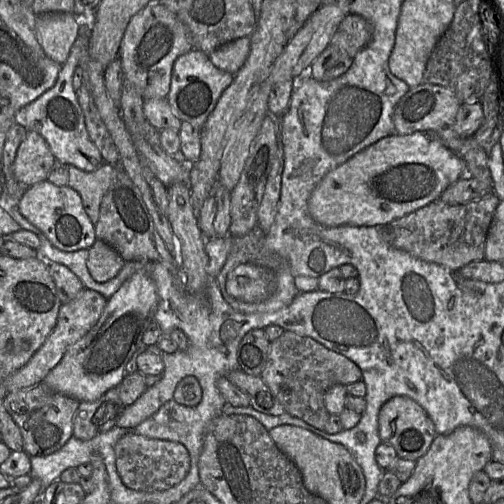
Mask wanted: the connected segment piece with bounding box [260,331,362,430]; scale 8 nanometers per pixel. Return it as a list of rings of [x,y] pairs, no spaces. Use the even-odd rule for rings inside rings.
[[[290,331],[270,343],[261,379],[286,413],[323,430],[329,419],[324,405],[325,392],[334,385],[355,383],[362,379],[360,368],[347,357],[331,351],[315,340]]]

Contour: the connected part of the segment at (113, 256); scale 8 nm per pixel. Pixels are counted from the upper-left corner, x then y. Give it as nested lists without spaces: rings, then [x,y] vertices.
[[[96,239],[89,248],[86,265],[96,282],[103,283],[113,279],[124,264],[125,261],[119,253],[101,240]]]

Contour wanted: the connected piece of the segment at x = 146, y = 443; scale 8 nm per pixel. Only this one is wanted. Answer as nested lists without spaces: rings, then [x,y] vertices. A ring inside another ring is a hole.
[[[131,431],[115,445],[115,464],[123,484],[136,491],[155,492],[167,490],[180,483],[190,469],[187,448],[174,441],[146,438]]]

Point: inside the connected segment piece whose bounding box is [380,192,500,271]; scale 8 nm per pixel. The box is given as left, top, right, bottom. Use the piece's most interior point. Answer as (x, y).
(452, 236)

